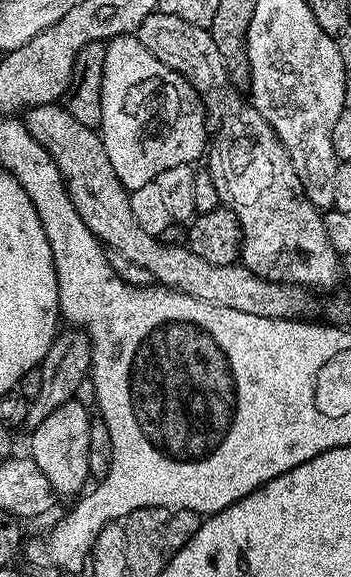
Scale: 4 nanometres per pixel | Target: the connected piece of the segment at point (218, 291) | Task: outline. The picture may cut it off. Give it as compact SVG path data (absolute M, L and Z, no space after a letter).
M64 104L39 105L36 109L26 109L23 120L27 131L51 155L55 167L59 167L79 219L96 235L106 250L118 252L139 267L150 271L156 284L166 289L178 289L180 293L203 299L235 311L247 311L247 315L276 317L278 319L297 319L305 309L304 288L296 285L282 285L280 281L269 281L266 277L255 275L240 263L231 265L212 265L207 259L199 259L188 247L163 245L152 237L143 227L139 227L135 215L131 215L130 190L119 183L107 150L103 148L101 134L97 129L83 127L75 115L69 113Z

